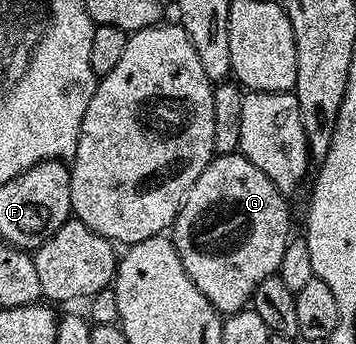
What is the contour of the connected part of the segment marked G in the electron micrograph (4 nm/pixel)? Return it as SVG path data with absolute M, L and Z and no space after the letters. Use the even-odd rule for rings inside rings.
M241 153L216 155L189 189L169 228L169 238L181 257L181 265L185 265L185 273L189 273L193 285L205 293L220 316L226 317L235 311L244 310L251 302L255 286L278 272L281 257L285 257L285 249L292 234L287 203L288 200L279 192L277 185L273 185L273 181L269 181L269 177L265 177L265 173L261 173L261 169L257 169L257 165L253 165L253 161Z

